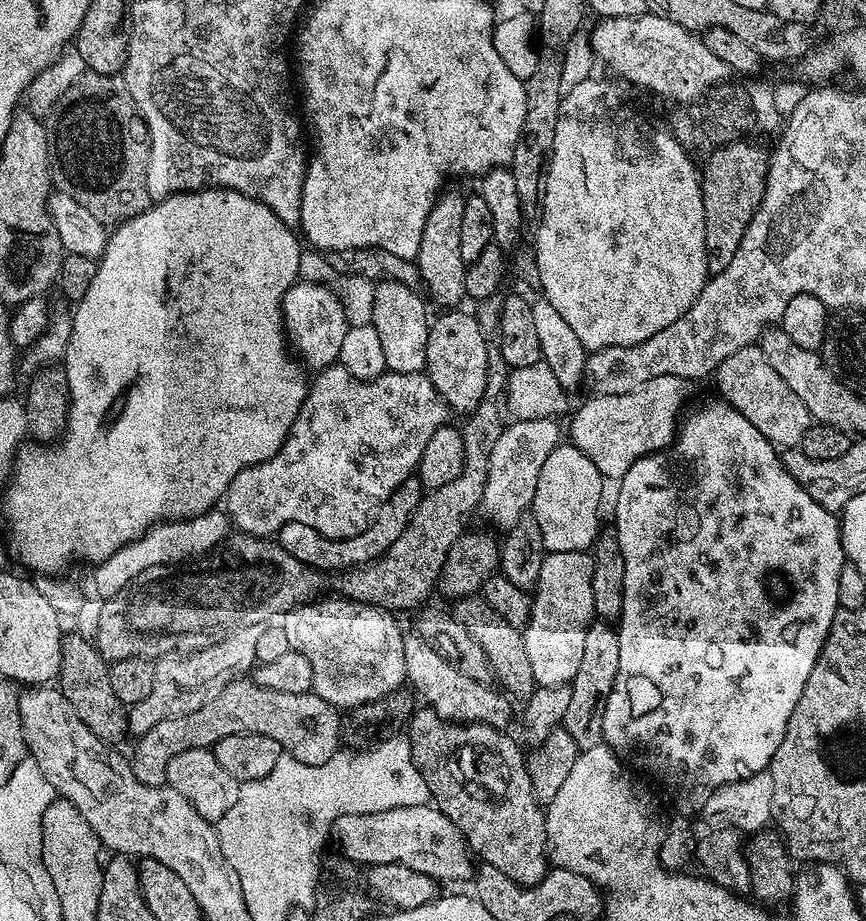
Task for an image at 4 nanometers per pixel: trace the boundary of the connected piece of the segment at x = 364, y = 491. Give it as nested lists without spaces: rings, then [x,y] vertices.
[[[340,363],[331,364],[329,368],[319,369],[315,373],[314,379],[308,385],[308,396],[304,400],[304,405],[298,410],[298,416],[294,418],[294,424],[290,426],[290,432],[286,442],[280,448],[274,458],[266,462],[251,464],[248,468],[243,468],[230,482],[228,492],[222,501],[223,507],[228,513],[229,521],[236,524],[244,532],[249,532],[252,538],[272,538],[279,533],[279,530],[286,522],[303,522],[306,526],[314,526],[318,534],[326,534],[326,538],[341,540],[342,538],[354,538],[354,534],[362,534],[366,526],[372,520],[372,516],[402,486],[404,480],[409,479],[419,469],[422,450],[426,450],[426,442],[430,442],[430,437],[434,435],[434,430],[445,427],[449,423],[450,409],[434,390],[430,378],[424,372],[389,372],[385,370],[376,380],[359,380],[350,374],[350,370],[343,368]]]

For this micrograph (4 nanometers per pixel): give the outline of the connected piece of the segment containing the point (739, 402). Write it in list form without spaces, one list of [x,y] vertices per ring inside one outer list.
[[[756,344],[734,350],[734,354],[730,354],[730,358],[726,358],[716,368],[715,380],[716,388],[720,391],[717,392],[719,399],[738,410],[738,414],[742,414],[742,418],[746,418],[746,422],[750,422],[750,426],[759,430],[777,449],[797,447],[802,434],[806,434],[808,427],[814,423],[810,410],[806,410],[794,390],[782,382],[774,366],[766,362],[766,354],[762,354]]]

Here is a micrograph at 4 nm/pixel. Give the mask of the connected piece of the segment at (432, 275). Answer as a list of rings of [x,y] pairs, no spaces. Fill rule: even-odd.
[[[441,191],[437,195],[434,206],[426,218],[426,226],[422,230],[422,242],[414,261],[416,268],[420,272],[423,287],[428,287],[427,295],[437,300],[440,306],[456,306],[459,300],[465,299],[464,287],[466,286],[466,265],[462,262],[460,252],[460,232],[462,230],[462,210],[464,209],[465,197],[459,196],[456,192]]]

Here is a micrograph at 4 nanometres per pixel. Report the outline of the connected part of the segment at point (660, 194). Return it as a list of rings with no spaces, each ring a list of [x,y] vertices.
[[[580,80],[576,85],[569,87],[564,93],[560,109],[558,110],[558,130],[554,130],[554,158],[550,158],[550,170],[546,174],[546,194],[540,205],[540,215],[536,228],[536,248],[534,247],[534,255],[536,257],[536,275],[538,277],[538,285],[542,291],[543,299],[550,302],[550,306],[554,306],[554,310],[558,310],[558,314],[562,314],[562,318],[574,330],[574,334],[578,334],[578,342],[582,342],[582,346],[589,353],[597,352],[603,348],[610,346],[634,346],[638,342],[646,342],[646,338],[654,338],[654,334],[658,334],[658,330],[666,330],[666,326],[670,326],[670,322],[678,322],[678,318],[682,318],[682,314],[686,314],[686,310],[690,310],[690,306],[694,306],[694,302],[698,298],[698,294],[702,294],[704,284],[710,279],[707,270],[706,243],[705,243],[705,219],[703,218],[703,198],[700,189],[701,173],[692,165],[692,160],[688,157],[689,149],[676,139],[671,131],[663,132],[660,128],[655,128],[650,121],[644,116],[639,116],[630,105],[624,101],[624,96],[611,84],[608,80]]]

